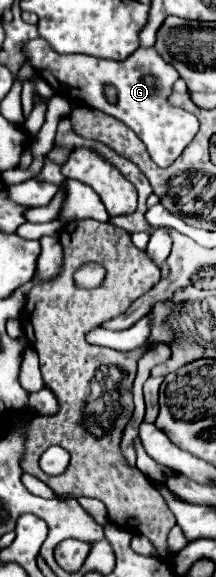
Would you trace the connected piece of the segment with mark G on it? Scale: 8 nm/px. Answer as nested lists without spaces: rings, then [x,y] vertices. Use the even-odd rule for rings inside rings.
[[[36,38],[28,42],[26,56],[32,62],[34,70],[42,78],[46,78],[46,82],[54,88],[56,94],[68,98],[74,104],[82,104],[100,110],[104,114],[110,114],[120,122],[124,122],[126,126],[130,126],[136,132],[136,136],[146,144],[150,158],[158,166],[170,166],[182,154],[182,150],[192,142],[192,138],[199,130],[200,123],[193,114],[168,102],[172,86],[180,76],[172,68],[172,64],[162,60],[162,56],[156,52],[154,46],[138,48],[126,60],[114,62],[84,54],[70,54],[70,56],[58,54],[56,50],[50,48],[50,44],[44,38]],[[102,84],[112,84],[118,88],[116,104],[110,104],[104,98]]]

